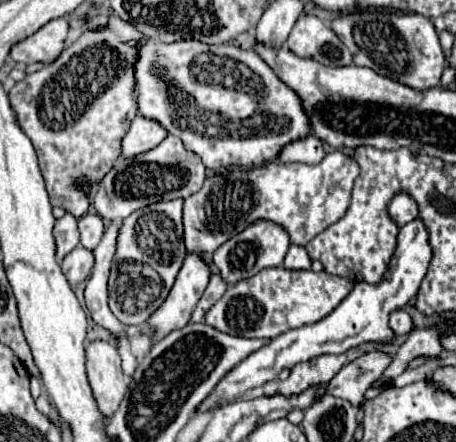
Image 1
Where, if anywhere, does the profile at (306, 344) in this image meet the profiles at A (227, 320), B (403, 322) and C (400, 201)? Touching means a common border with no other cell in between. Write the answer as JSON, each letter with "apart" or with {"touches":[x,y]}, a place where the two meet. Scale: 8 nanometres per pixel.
{"A":{"touches":[316,321]},"B":{"touches":[389,318]},"C":{"touches":[408,219]}}

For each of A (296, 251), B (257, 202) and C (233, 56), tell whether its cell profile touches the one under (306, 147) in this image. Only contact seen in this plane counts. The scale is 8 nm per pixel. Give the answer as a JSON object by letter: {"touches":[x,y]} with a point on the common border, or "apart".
{"A":"apart","B":{"touches":[303,162]},"C":{"touches":[292,141]}}

